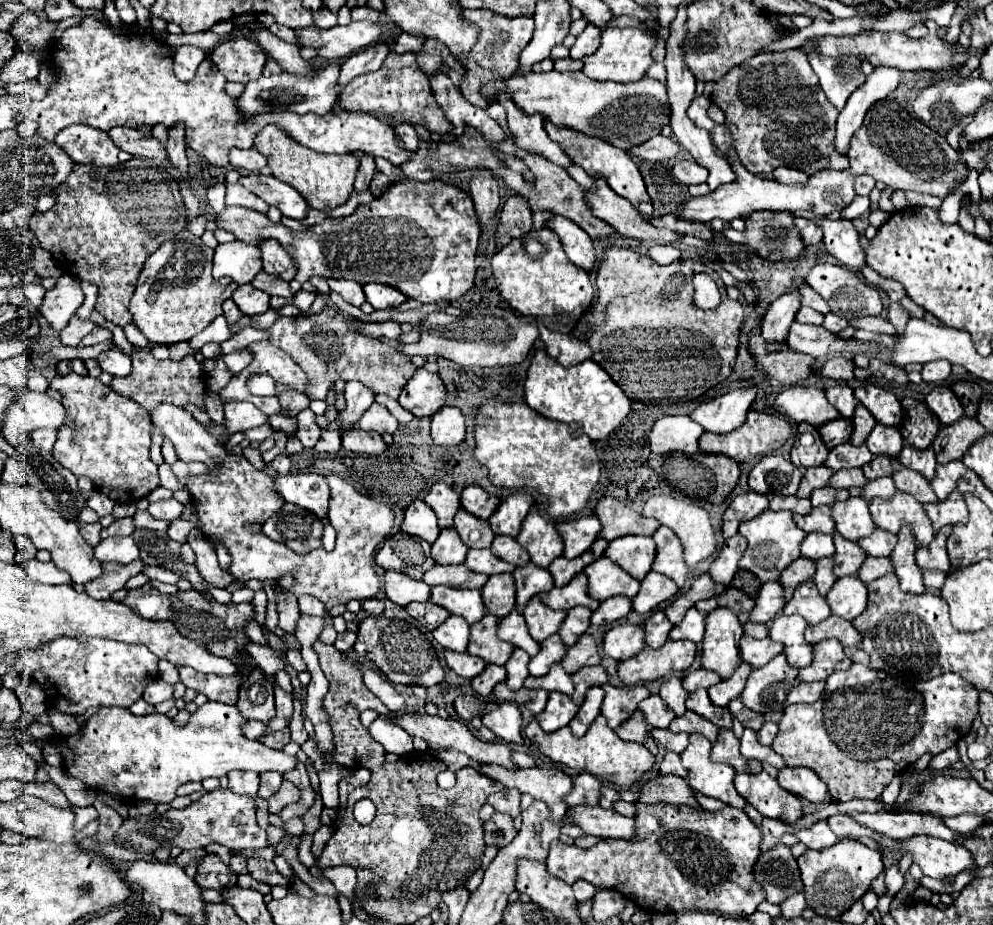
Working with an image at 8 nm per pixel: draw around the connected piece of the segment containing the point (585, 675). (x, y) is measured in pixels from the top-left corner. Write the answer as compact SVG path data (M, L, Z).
M593 665L593 667L579 669L571 679L573 679L573 685L575 685L575 693L571 695L571 701L575 701L575 705L581 705L589 687L607 683L607 673L601 665Z

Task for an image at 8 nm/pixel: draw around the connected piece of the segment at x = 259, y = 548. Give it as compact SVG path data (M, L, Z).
M161 403L151 413L151 421L161 427L161 435L165 439L171 439L175 445L175 451L181 461L201 461L207 465L205 475L193 475L187 479L187 489L193 495L193 505L199 515L201 533L209 541L209 545L215 549L217 541L225 545L225 549L231 555L231 567L229 573L235 575L235 579L249 581L249 579L273 579L279 581L283 575L293 577L293 587L289 589L295 597L311 595L325 605L325 627L319 639L323 643L333 643L337 631L333 629L333 617L329 615L329 609L339 603L347 603L351 599L373 599L377 591L381 589L379 575L375 573L375 549L377 545L389 535L395 517L393 511L361 493L357 493L347 481L343 481L337 475L327 475L327 483L331 487L331 507L329 507L329 521L337 531L337 547L329 553L325 549L315 549L307 555L293 553L287 545L277 543L263 533L251 533L247 525L267 521L271 513L275 513L283 499L279 493L275 493L275 475L267 469L259 471L255 469L243 455L233 455L227 451L215 437L211 437L203 425L183 407Z

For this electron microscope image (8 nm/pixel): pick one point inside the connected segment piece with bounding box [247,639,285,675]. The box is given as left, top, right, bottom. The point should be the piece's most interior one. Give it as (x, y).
(269, 663)

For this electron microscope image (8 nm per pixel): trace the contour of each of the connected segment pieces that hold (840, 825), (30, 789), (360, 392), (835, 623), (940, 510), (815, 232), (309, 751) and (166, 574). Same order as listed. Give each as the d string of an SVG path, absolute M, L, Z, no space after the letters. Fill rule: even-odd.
M833 815L827 819L827 825L837 837L863 837L863 835L873 835L871 829L859 825L853 821L849 815Z
M33 781L33 783L27 783L25 785L25 793L33 795L33 797L39 797L39 799L51 803L51 805L57 805L57 807L65 807L67 809L71 805L67 801L65 793L53 781L43 781L43 783Z
M351 381L345 385L345 409L341 411L341 427L351 429L357 425L361 413L375 401L375 393L371 389L363 387L357 381Z
M831 615L829 619L825 619L817 625L809 625L805 629L805 641L809 645L815 645L815 643L825 641L825 639L837 639L843 647L851 647L851 645L859 645L861 635L853 627L851 621Z
M953 491L945 501L939 501L937 505L925 507L925 511L935 531L939 531L945 525L957 525L967 521L967 507L959 491Z
M795 217L795 225L801 231L801 237L803 237L805 245L815 245L815 243L819 243L823 239L823 231L817 229L815 221L809 221L809 219L803 219L803 217Z
M309 738L303 745L301 745L301 749L314 762L315 769L317 769L317 771L321 771L323 761L321 761L321 757L317 753L315 738Z
M145 565L143 573L149 577L149 579L157 579L157 581L163 581L163 583L177 583L181 577L175 575L173 571L169 569L163 569L163 567L149 567Z

